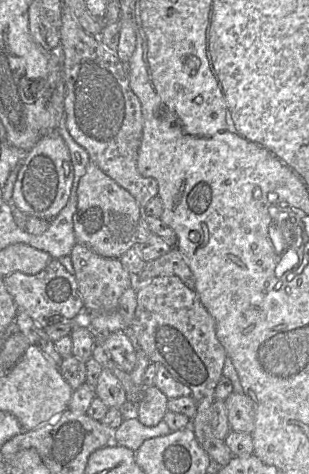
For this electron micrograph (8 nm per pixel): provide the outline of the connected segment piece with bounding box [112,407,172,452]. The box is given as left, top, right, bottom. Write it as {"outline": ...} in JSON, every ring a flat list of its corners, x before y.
{"outline":[[135,407,135,413,128,413,127,411,124,410,124,419,121,425,118,428,116,428,114,431,112,431,112,442,115,442,117,445,124,446,136,452,145,440,158,436,164,436,171,432,172,431,170,430,169,426,164,422,164,420,162,420,155,427,146,427,145,425,143,425,136,417,136,407]]}

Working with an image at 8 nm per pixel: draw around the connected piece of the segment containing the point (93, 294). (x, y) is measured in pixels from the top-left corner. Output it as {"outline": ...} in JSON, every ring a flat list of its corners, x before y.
{"outline":[[80,243,74,245,69,256,85,312,108,313,117,310,120,296,127,288,135,285,135,278,123,267,120,259,100,256]]}

